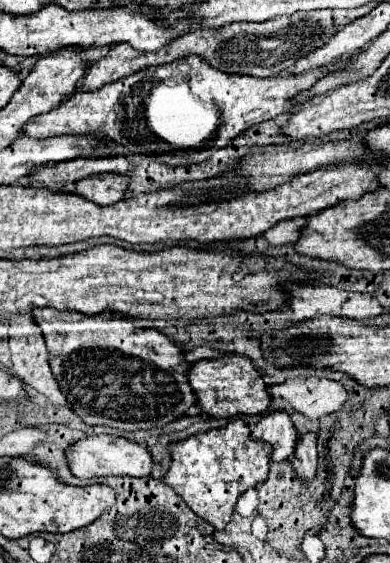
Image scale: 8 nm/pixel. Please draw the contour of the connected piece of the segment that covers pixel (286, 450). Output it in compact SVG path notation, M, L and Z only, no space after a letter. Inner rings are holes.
M273 411L259 419L251 437L255 441L267 441L273 447L271 461L285 461L295 451L297 429L285 411Z

